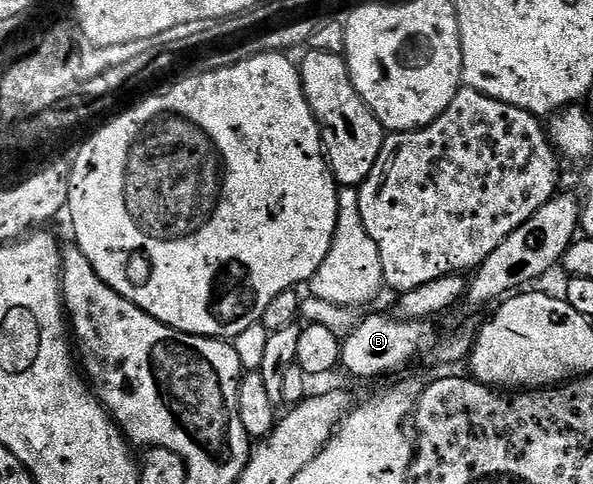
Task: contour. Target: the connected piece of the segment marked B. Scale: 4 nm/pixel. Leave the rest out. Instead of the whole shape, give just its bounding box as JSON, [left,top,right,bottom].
[340,313,474,377]

